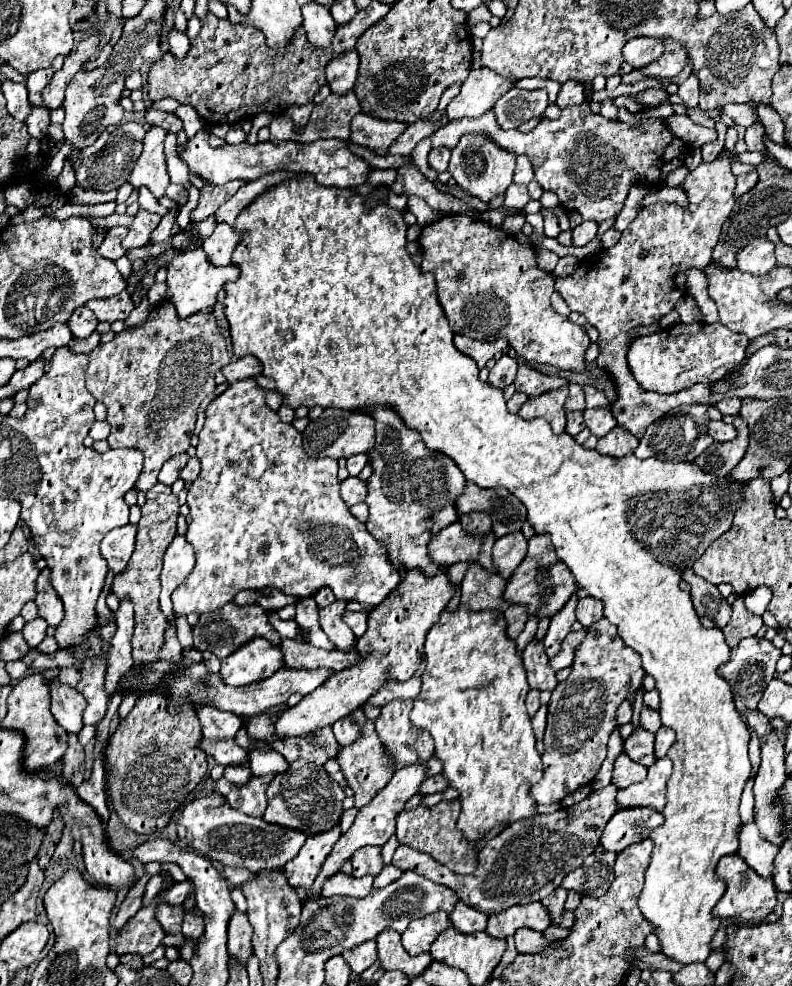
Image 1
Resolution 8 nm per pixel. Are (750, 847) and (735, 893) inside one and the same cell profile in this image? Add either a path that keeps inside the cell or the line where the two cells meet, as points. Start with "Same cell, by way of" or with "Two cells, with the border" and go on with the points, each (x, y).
Two cells, with the border (737, 853), (743, 859), (745, 859), (747, 865), (749, 865), (749, 867), (752, 867), (762, 878), (772, 879)

